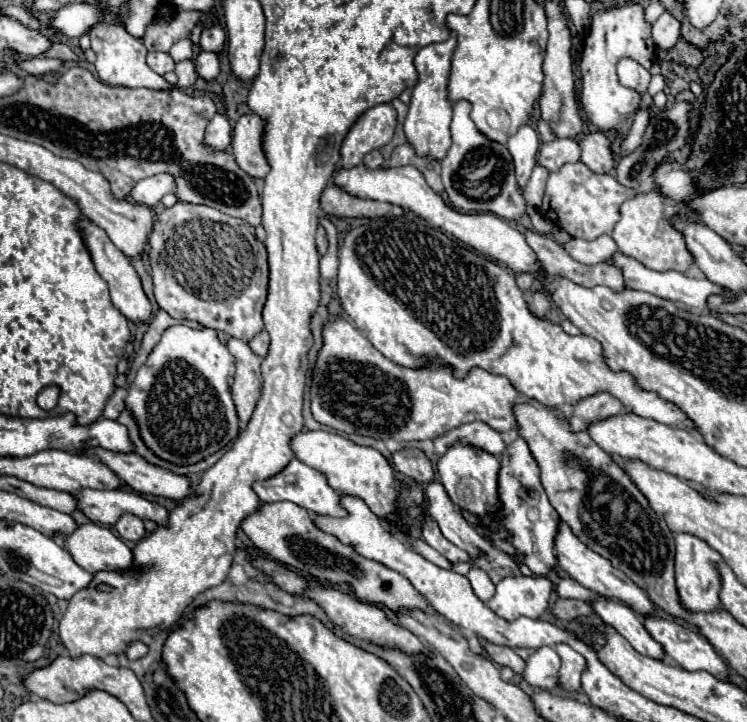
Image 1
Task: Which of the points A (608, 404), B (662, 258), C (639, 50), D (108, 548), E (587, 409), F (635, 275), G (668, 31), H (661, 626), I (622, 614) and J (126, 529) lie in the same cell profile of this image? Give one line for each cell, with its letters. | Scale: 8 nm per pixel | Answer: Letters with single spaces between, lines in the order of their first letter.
A E
B
C
D
F
G
H
I
J

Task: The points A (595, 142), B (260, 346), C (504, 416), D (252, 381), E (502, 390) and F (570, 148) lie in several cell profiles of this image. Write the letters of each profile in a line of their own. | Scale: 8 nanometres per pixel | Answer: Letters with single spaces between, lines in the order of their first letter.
A
B
C E
D
F

